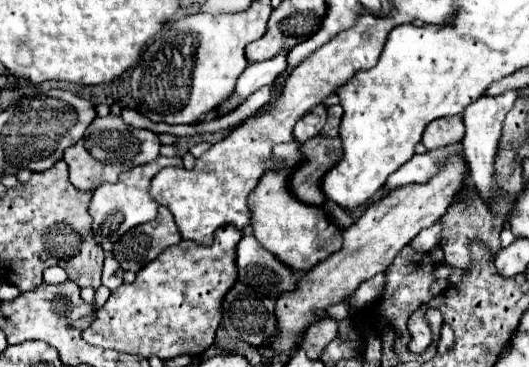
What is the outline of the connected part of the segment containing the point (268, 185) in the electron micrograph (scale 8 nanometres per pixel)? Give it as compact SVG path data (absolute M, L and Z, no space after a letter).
M300 141L292 143L280 143L274 145L272 157L276 161L284 163L284 169L268 169L264 177L260 177L260 185L252 191L252 217L250 227L252 235L260 241L264 249L278 255L288 267L294 271L308 271L316 267L320 261L328 259L330 253L336 253L342 247L342 229L332 223L328 213L322 207L316 205L304 205L302 201L296 201L292 193L288 193L288 173L304 161L304 155L300 153Z

